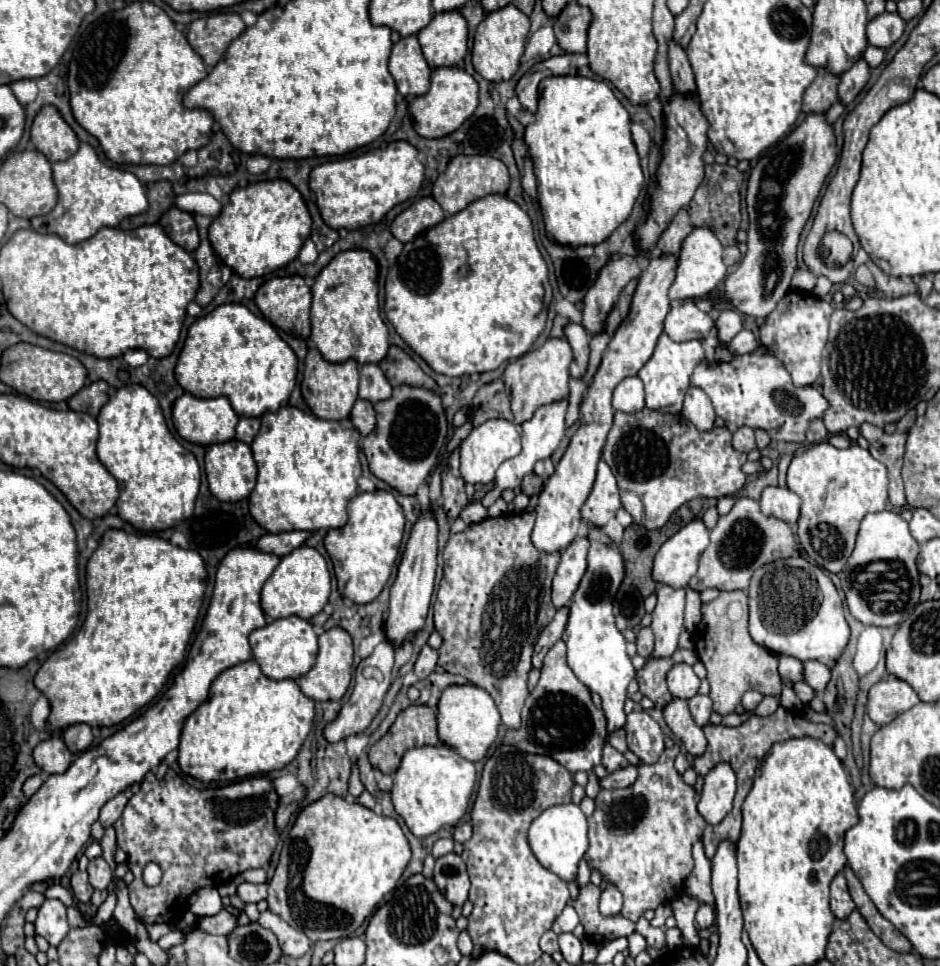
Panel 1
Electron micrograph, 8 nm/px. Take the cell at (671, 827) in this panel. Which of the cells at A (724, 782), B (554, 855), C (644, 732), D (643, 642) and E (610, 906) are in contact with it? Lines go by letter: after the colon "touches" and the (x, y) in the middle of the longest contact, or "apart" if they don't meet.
A: touches (700, 813)
B: touches (587, 838)
C: touches (655, 761)
D: apart
E: touches (620, 893)

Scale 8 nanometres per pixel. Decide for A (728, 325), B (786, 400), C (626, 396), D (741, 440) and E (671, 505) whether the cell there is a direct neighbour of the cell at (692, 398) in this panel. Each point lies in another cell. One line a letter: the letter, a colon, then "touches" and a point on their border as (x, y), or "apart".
A: apart
B: touches (708, 397)
C: apart
D: apart
E: touches (695, 425)

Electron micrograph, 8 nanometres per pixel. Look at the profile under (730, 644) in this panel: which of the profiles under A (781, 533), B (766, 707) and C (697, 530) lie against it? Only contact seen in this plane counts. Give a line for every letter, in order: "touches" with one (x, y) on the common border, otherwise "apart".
A: touches (734, 589)
B: touches (771, 695)
C: apart

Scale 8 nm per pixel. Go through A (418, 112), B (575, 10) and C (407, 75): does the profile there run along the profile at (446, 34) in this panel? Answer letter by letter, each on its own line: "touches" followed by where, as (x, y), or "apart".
A: touches (447, 65)
B: apart
C: touches (422, 52)

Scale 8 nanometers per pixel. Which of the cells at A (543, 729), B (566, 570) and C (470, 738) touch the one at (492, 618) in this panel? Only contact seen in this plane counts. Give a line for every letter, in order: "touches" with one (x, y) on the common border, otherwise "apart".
A: touches (521, 714)
B: touches (551, 582)
C: touches (492, 699)

